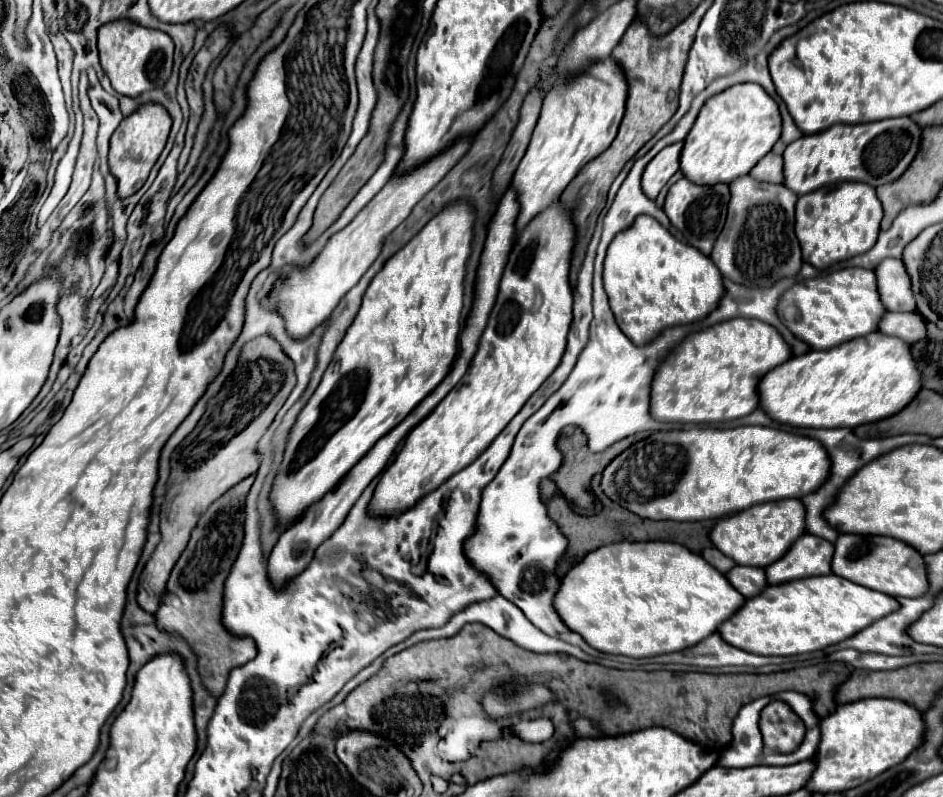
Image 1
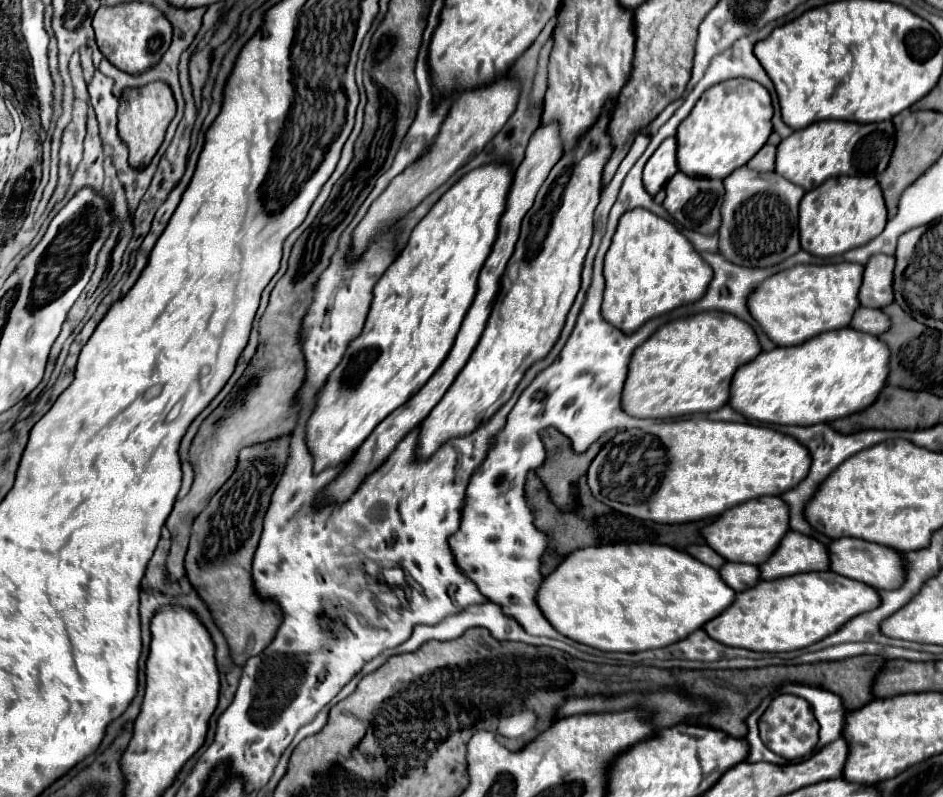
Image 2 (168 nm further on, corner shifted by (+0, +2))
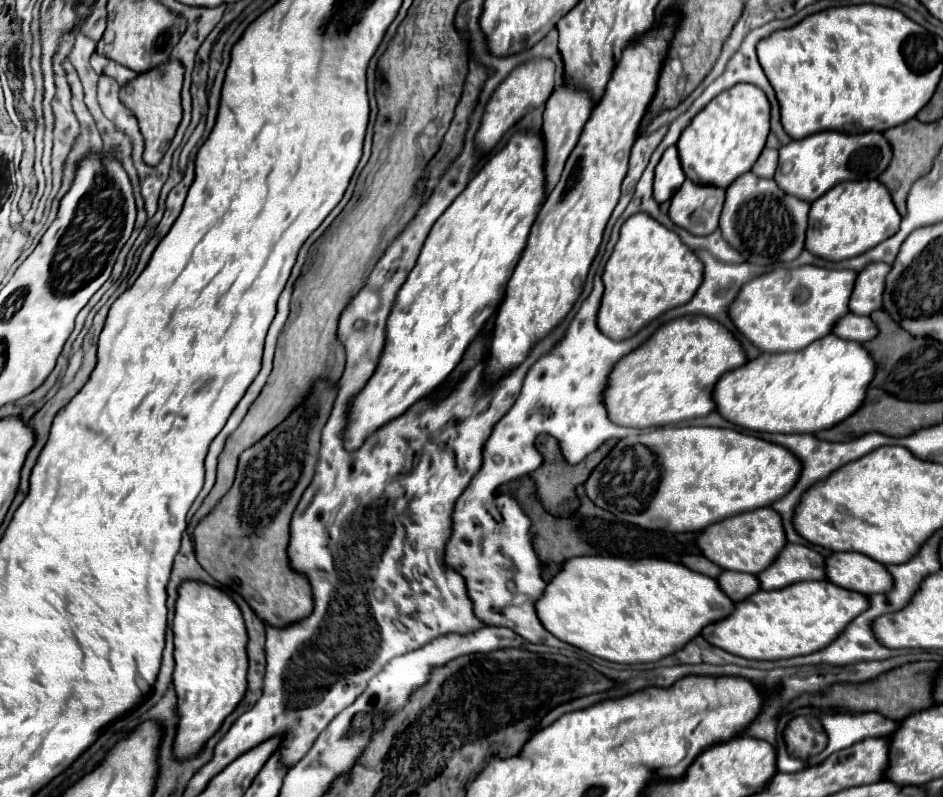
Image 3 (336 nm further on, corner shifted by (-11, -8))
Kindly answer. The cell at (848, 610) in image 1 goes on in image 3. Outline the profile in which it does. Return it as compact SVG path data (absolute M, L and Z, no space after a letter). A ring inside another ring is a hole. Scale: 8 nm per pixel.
M826 579L796 583L778 591L760 589L760 593L754 593L748 597L748 601L736 603L732 617L726 617L716 625L706 625L702 629L702 637L710 645L744 659L790 659L828 647L852 619L868 609L868 605L870 603L866 595L842 589Z

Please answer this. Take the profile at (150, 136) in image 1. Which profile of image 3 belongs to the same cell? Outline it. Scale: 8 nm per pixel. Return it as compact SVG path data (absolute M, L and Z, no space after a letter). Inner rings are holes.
M168 61L156 69L150 69L148 73L142 73L140 77L136 77L134 81L130 81L126 87L120 89L120 101L134 113L134 117L138 119L140 131L144 135L146 165L160 163L182 121L182 99L180 99L182 77L184 77L184 67L178 61Z

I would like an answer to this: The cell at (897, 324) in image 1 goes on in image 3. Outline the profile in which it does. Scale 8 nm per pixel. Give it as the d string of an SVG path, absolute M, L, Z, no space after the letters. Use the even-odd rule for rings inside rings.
M848 313L848 317L844 317L844 321L840 321L840 325L836 325L834 335L848 339L848 341L866 343L866 341L870 341L872 337L878 335L878 329L876 329L876 323L870 317Z

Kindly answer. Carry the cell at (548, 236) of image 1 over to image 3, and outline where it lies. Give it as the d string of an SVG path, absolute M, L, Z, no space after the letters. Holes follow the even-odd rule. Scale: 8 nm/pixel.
M666 15L660 29L650 29L636 45L630 45L630 49L624 51L624 57L612 73L612 81L608 81L604 97L592 109L588 125L584 125L584 133L580 135L572 157L568 157L568 165L564 167L558 185L542 205L530 229L526 249L506 285L506 297L496 317L492 347L484 367L484 381L488 385L502 381L524 363L532 347L566 319L576 299L582 295L590 265L602 245L606 223L618 203L630 149L656 91L660 61L664 61L674 27L676 15Z

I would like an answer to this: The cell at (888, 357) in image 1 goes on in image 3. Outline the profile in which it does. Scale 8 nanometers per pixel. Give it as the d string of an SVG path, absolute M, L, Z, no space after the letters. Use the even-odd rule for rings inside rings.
M836 335L822 337L804 349L804 353L762 353L748 365L726 373L716 387L718 413L734 425L762 433L818 433L838 425L854 415L866 399L866 391L876 375L876 363L862 343L846 341Z

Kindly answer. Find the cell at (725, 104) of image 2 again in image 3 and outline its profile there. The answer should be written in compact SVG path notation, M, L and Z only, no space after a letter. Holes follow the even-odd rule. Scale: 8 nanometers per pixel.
M742 83L722 91L680 135L676 143L682 169L690 181L726 189L736 177L744 175L760 157L770 133L770 103L756 85Z

